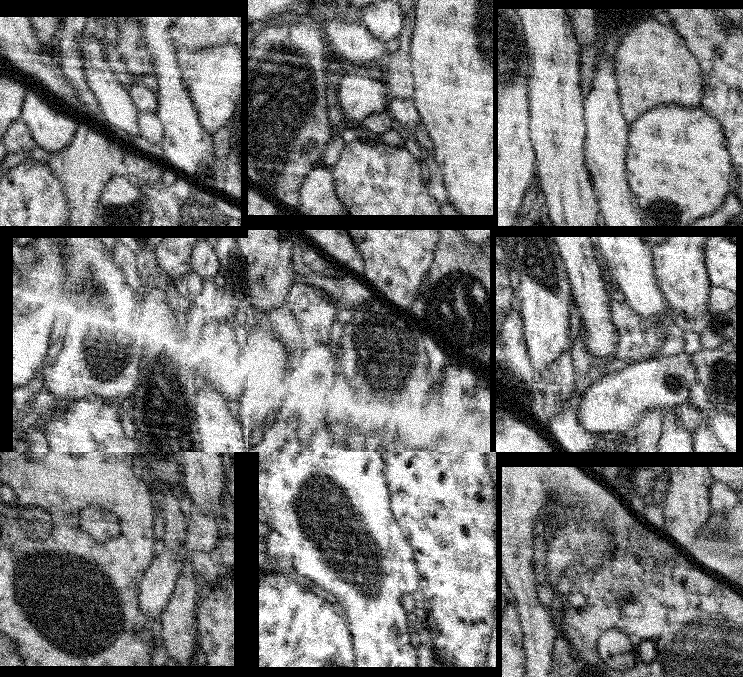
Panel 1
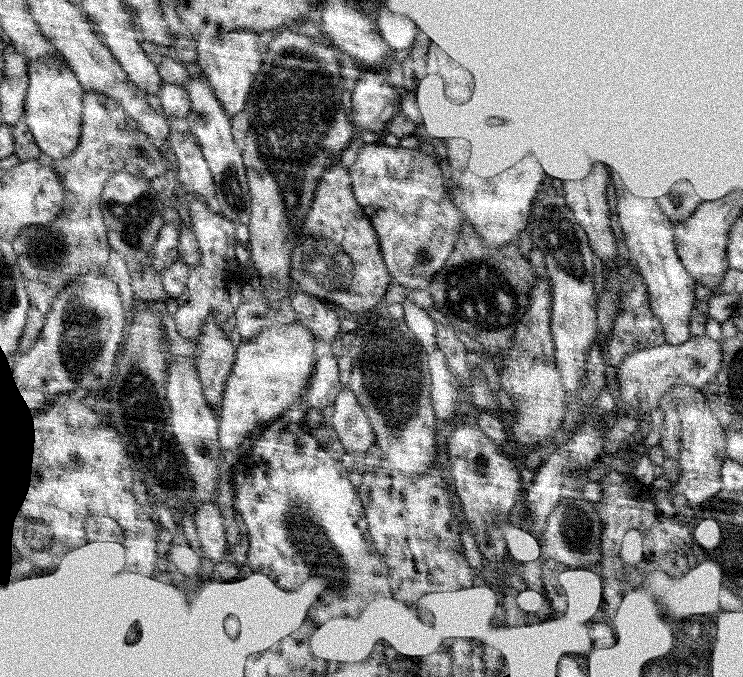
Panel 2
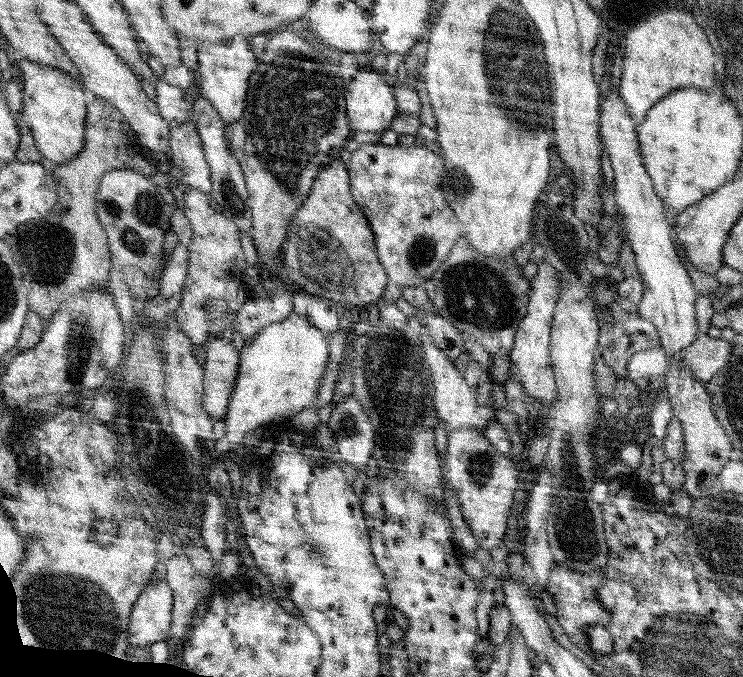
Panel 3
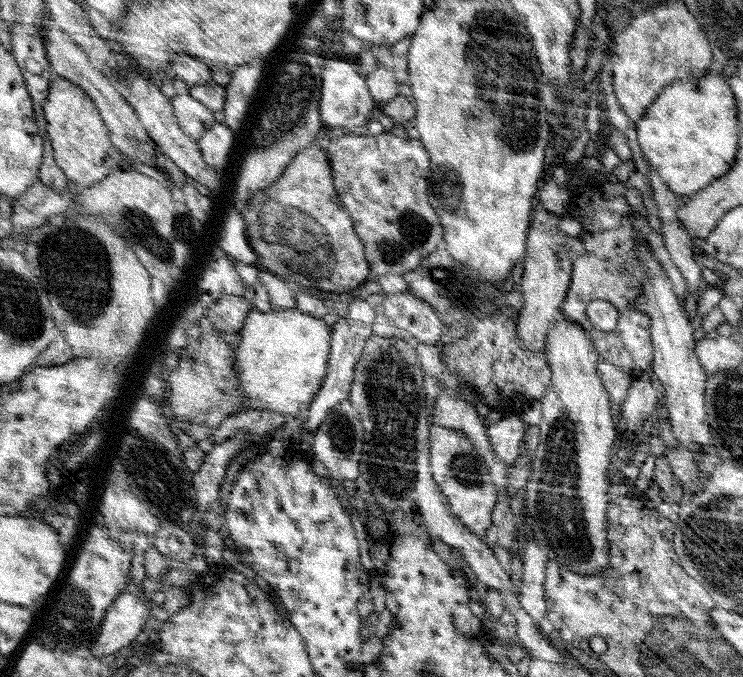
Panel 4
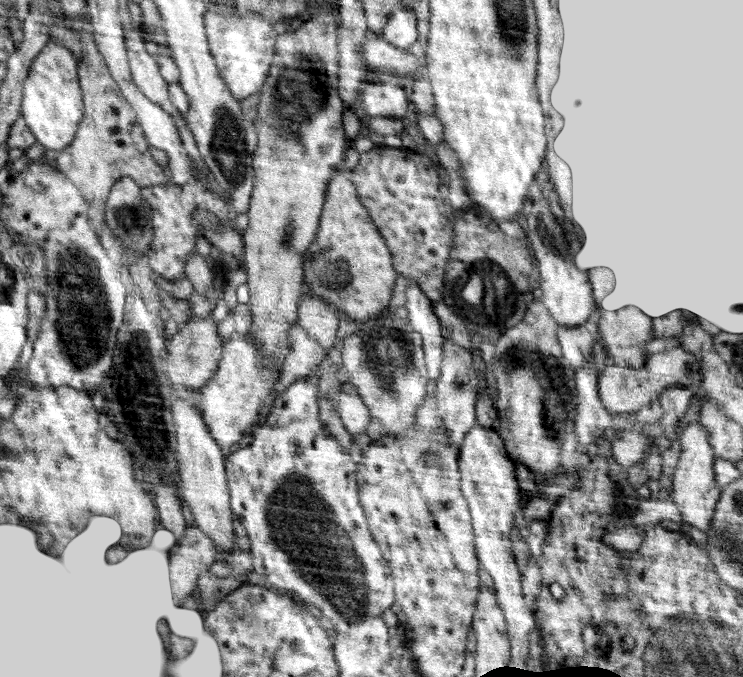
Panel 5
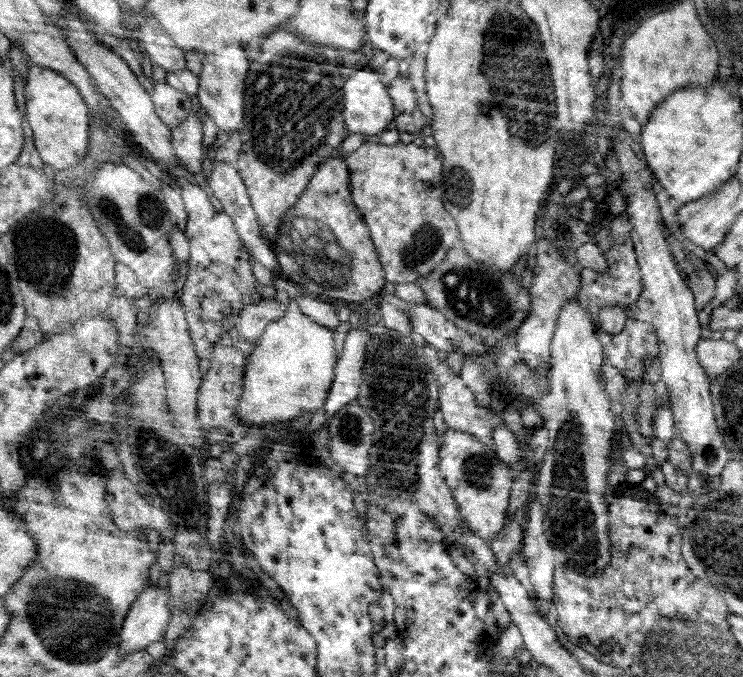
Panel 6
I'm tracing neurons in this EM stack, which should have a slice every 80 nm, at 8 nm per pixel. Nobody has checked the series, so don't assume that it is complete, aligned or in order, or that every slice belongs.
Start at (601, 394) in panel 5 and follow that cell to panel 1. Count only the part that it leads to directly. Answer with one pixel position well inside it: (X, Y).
(617, 403)

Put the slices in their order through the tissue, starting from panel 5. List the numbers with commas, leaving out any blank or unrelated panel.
5, 1, 2, 3, 6, 4

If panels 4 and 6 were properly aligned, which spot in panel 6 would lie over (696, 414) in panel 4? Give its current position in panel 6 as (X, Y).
(702, 417)

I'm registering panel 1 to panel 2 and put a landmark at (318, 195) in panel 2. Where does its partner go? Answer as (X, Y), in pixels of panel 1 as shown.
(298, 193)

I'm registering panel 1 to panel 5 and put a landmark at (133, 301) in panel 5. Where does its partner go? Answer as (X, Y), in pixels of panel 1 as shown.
(143, 305)

